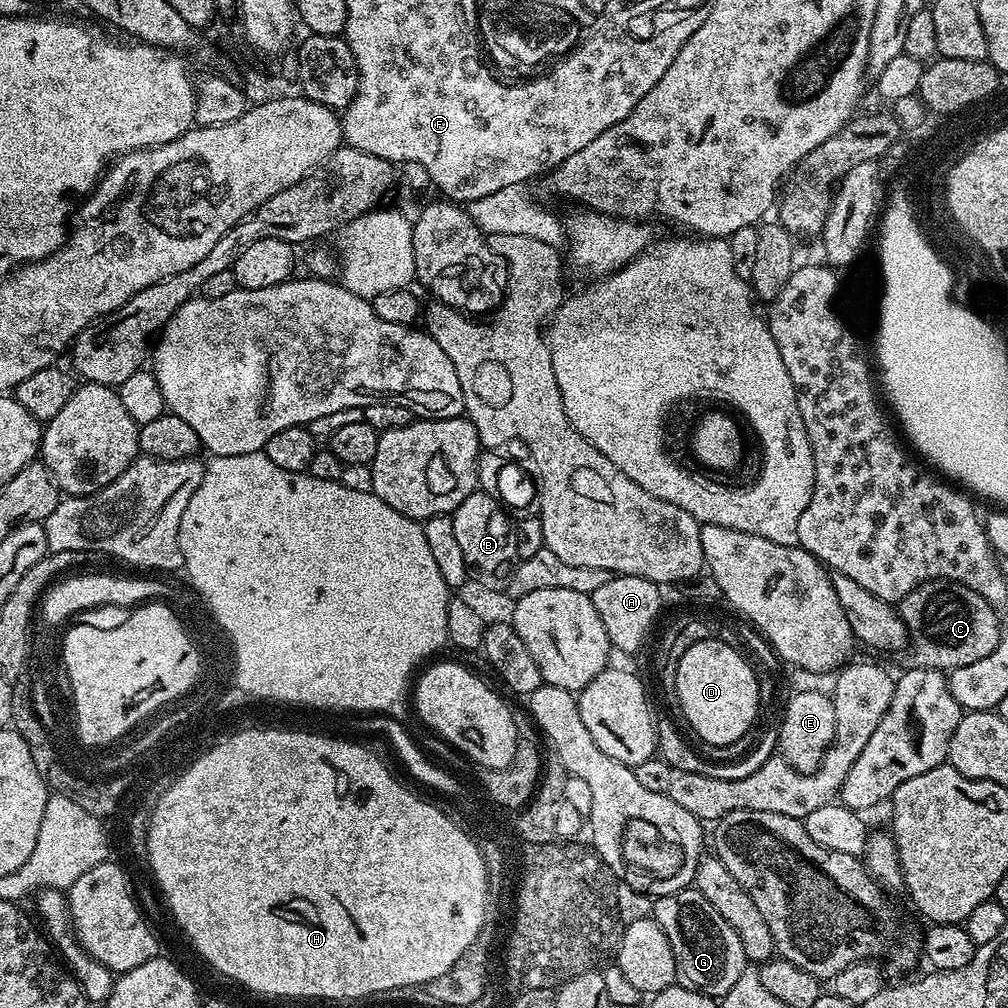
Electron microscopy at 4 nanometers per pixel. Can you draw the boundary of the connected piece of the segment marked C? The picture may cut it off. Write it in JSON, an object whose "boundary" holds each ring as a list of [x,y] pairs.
{"boundary":[[[927,580],[919,584],[910,594],[899,597],[898,611],[908,631],[907,651],[912,651],[911,663],[918,668],[939,668],[951,670],[970,666],[970,662],[978,662],[978,658],[986,658],[994,646],[1000,641],[1001,613],[982,594],[970,590],[968,584],[958,580]]]}

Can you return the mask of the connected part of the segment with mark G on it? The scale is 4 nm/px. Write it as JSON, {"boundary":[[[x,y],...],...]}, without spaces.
{"boundary":[[[689,886],[669,896],[655,897],[650,916],[658,922],[658,926],[662,926],[670,942],[670,950],[674,950],[679,987],[701,992],[704,996],[719,998],[728,993],[734,982],[738,982],[738,974],[742,974],[742,970],[746,967],[742,942],[738,942],[738,934],[734,934],[726,918],[722,918],[722,914],[718,914],[718,910],[714,910],[714,906],[706,902],[706,898],[702,898],[696,887]]]}

